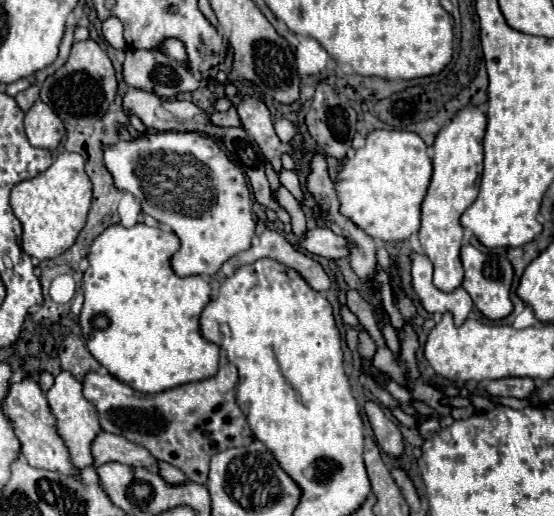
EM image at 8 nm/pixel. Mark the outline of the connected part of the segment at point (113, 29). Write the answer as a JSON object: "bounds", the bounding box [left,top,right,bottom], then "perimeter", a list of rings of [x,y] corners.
{"bounds":[102,17,126,51],"perimeter":[[[108,17],[106,21],[102,21],[102,33],[106,37],[106,41],[116,49],[116,51],[124,51],[126,43],[124,43],[124,37],[122,37],[122,31],[124,27],[120,25],[120,21],[116,17]]]}

